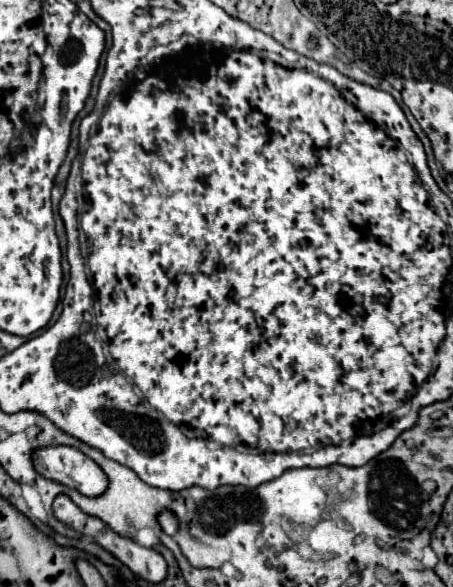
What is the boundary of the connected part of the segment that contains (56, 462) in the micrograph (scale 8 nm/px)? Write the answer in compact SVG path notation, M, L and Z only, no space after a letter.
M48 446L34 452L34 468L64 486L76 488L86 496L98 496L108 480L100 466L72 446Z

